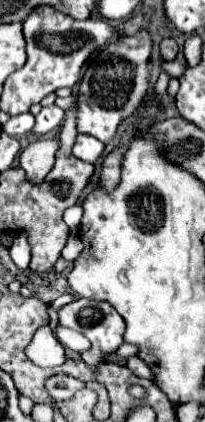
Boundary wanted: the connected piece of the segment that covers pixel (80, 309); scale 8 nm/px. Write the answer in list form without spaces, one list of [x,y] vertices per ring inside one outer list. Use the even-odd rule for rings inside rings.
[[[75,299],[59,309],[59,325],[75,329],[83,333],[91,341],[91,349],[83,353],[81,357],[89,363],[89,367],[97,367],[103,363],[103,359],[123,343],[123,333],[125,333],[125,323],[123,317],[107,303],[107,301],[93,301],[93,299]]]

